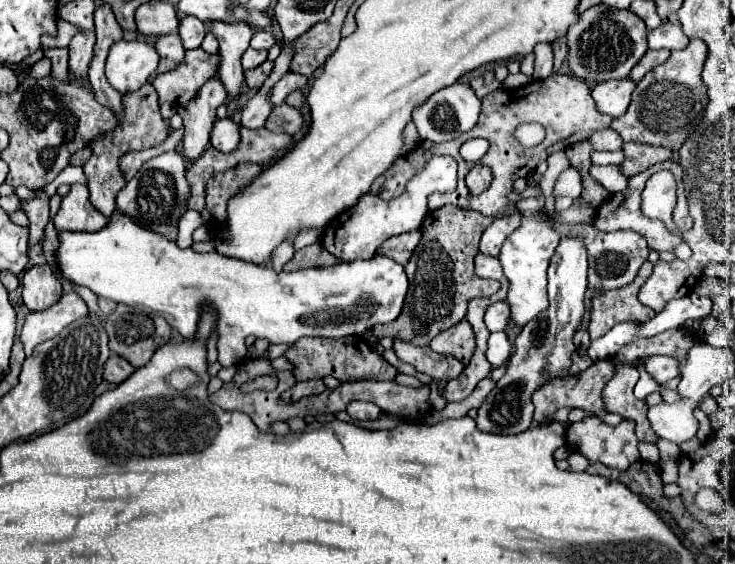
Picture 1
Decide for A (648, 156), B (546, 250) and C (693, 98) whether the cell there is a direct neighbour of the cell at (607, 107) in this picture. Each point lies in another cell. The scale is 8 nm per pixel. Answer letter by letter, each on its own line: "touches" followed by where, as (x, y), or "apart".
A: apart
B: apart
C: touches (629, 103)

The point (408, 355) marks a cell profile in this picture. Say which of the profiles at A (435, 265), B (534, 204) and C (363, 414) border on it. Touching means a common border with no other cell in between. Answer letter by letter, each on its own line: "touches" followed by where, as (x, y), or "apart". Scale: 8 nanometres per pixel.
A: touches (410, 342)
B: apart
C: apart

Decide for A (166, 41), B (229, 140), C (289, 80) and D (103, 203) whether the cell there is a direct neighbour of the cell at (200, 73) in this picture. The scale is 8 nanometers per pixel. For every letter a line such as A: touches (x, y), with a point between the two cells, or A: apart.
A: touches (169, 70)
B: apart
C: apart
D: touches (156, 93)

